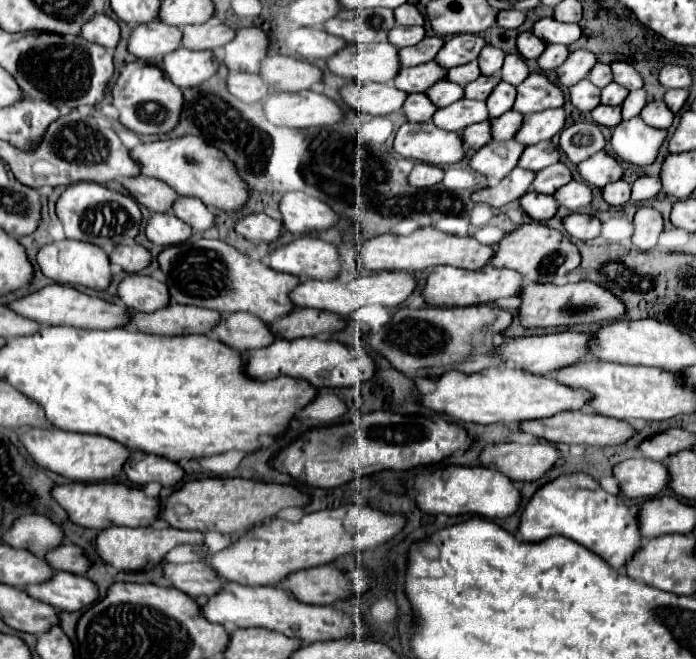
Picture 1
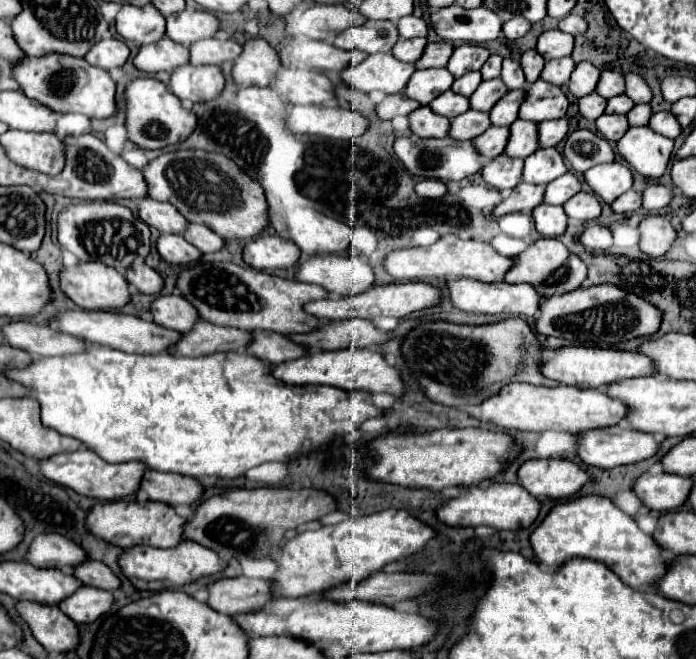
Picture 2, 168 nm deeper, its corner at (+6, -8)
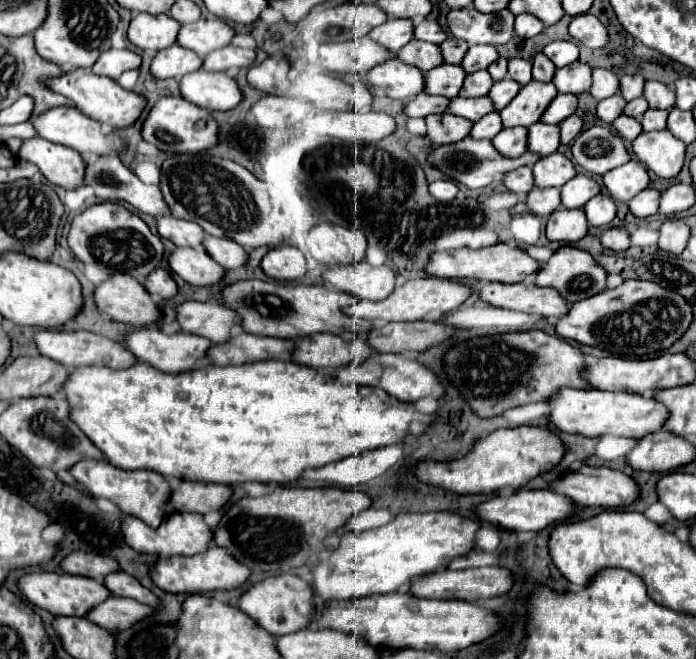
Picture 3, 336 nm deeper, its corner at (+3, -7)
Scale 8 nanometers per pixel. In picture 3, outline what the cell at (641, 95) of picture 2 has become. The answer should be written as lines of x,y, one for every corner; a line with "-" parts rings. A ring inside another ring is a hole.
647,81
645,83
645,99
649,101
651,109
665,109
671,111
675,107
675,93
665,83

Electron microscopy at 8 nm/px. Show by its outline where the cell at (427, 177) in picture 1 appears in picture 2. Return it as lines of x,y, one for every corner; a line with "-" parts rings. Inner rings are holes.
420,180
414,190
422,198
440,198
446,194
446,184
442,180

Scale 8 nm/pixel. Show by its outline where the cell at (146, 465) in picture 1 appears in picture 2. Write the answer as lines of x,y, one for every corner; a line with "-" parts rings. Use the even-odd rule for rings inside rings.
146,468
140,490
156,502
166,502
170,506
178,504
194,504
200,494
202,486
196,478
182,476
182,474
166,474
166,472
156,472

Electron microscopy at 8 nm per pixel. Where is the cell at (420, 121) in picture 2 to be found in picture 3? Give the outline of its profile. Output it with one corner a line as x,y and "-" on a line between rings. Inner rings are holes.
451,113
443,115
429,115
425,117
427,121
427,135
433,141
433,145
447,145
447,143
457,143
465,139
473,127
473,123
465,117
457,117

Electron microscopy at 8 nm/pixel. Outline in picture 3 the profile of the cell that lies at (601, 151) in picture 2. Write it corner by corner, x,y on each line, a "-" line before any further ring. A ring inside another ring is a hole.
593,125
591,129
577,135
573,143
573,159
595,175
605,175
607,171
625,165
631,155
623,139
609,127

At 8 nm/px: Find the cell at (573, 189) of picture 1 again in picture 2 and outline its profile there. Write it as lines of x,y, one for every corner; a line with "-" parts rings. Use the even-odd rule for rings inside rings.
578,192
578,194
574,194
562,208
564,208
568,218
584,220
584,222
598,218
600,210
602,210
598,198
592,192

